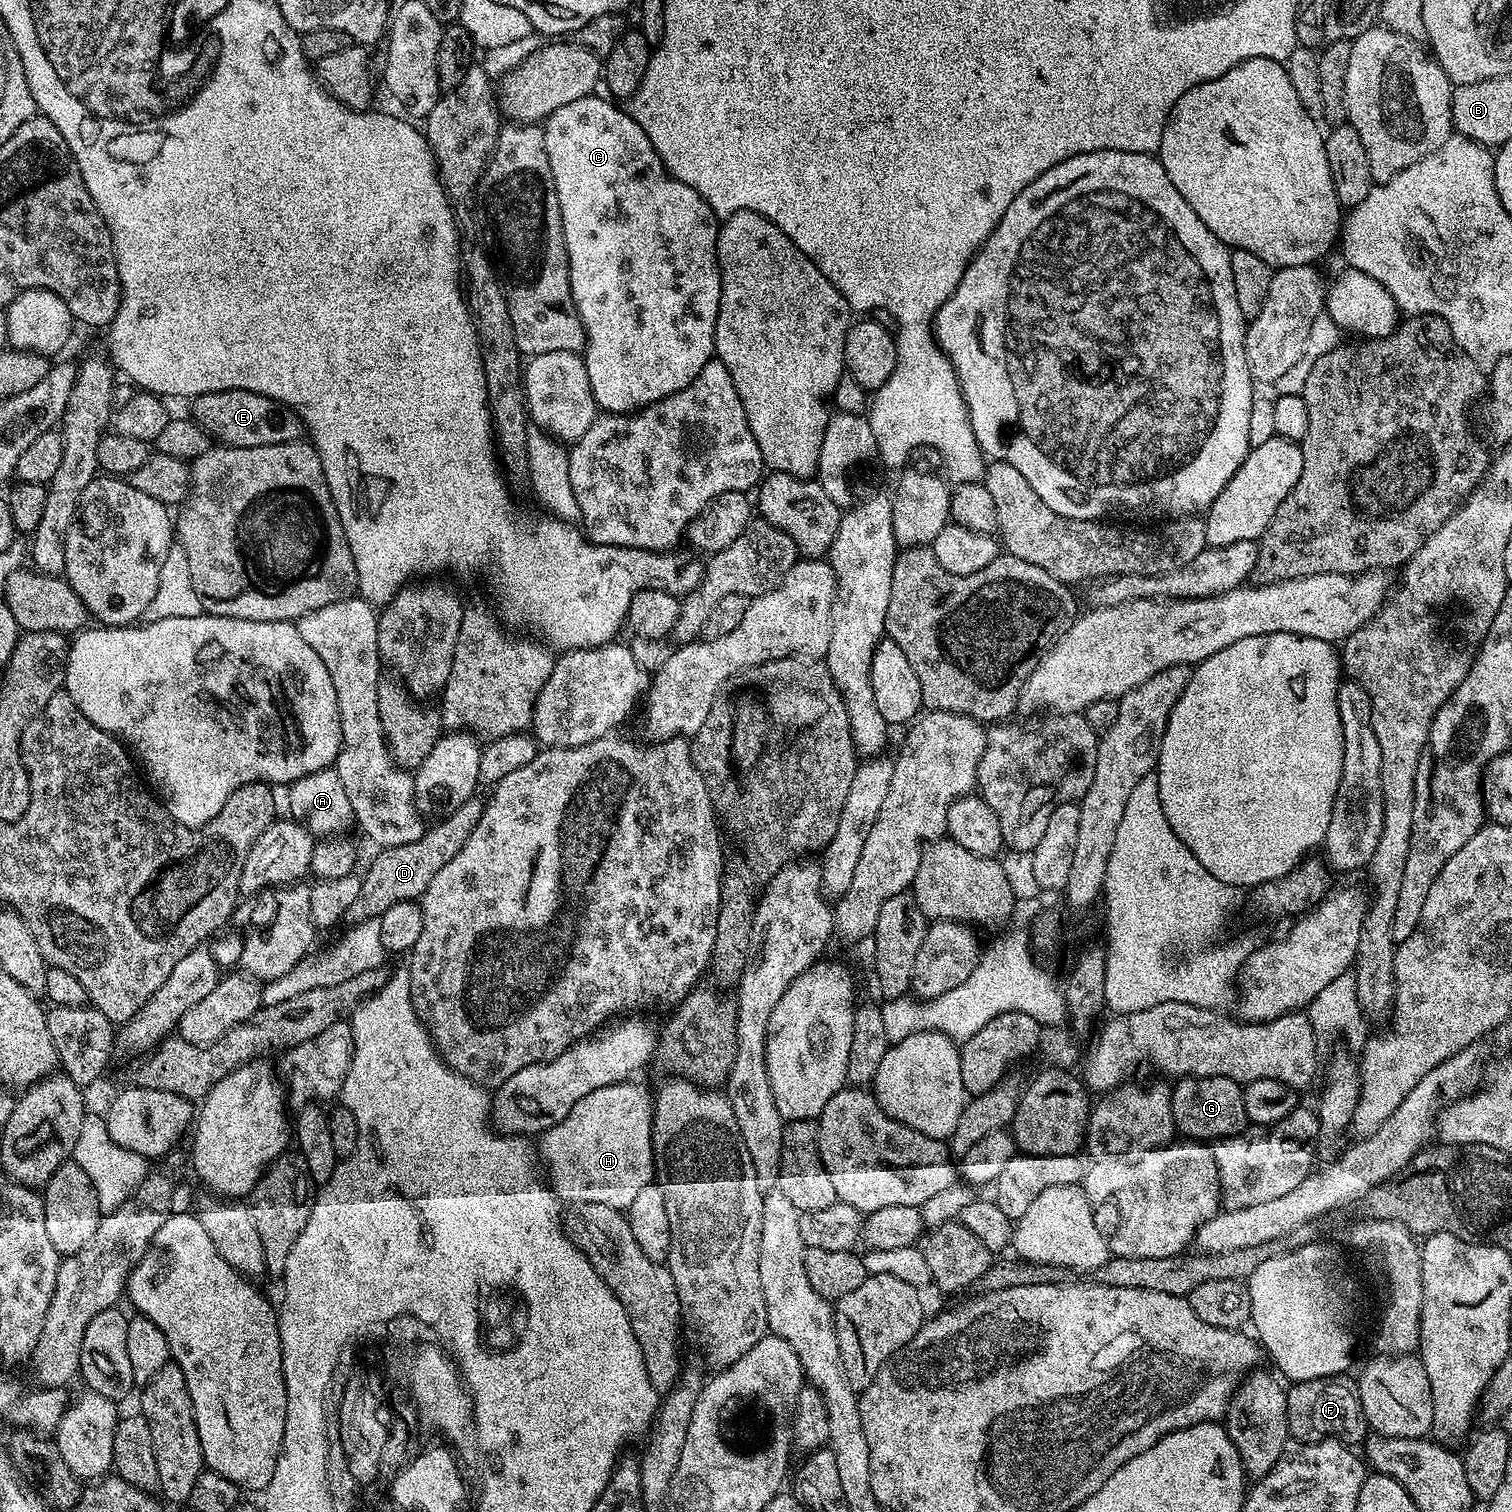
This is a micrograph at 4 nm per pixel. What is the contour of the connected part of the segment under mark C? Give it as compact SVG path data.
M593 94L586 98L578 98L578 102L566 102L566 106L558 106L558 110L548 115L542 127L546 142L546 158L550 158L550 170L562 214L562 234L568 255L570 294L584 327L585 341L582 355L586 375L590 377L590 390L594 394L596 407L601 413L627 414L638 412L641 408L690 386L690 382L698 378L702 366L706 366L706 362L714 358L716 351L714 330L718 322L720 305L720 263L716 257L720 224L714 210L710 210L710 206L700 197L698 190L690 190L686 182L678 182L678 178L674 178L665 170L662 158L654 150L650 138L646 138L646 130L642 130L642 126L638 126L638 122L634 122L634 118L629 116L623 107L617 106L611 99L608 100L603 100L600 94Z

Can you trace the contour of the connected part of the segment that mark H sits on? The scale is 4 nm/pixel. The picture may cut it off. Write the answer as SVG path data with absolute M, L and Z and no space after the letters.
M636 1082L602 1086L594 1094L586 1094L562 1122L539 1137L538 1156L548 1167L547 1183L561 1201L569 1205L592 1202L627 1210L634 1197L653 1183L654 1096L642 1085L632 1083Z

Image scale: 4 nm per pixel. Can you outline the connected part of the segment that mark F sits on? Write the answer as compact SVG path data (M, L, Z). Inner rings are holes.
M1351 1375L1327 1376L1321 1380L1302 1380L1287 1389L1286 1422L1288 1434L1301 1444L1317 1444L1319 1440L1339 1440L1349 1446L1363 1445L1370 1429L1364 1417L1360 1389Z

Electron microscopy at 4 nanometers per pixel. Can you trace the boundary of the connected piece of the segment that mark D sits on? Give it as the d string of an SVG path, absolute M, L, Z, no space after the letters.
M473 798L462 802L458 810L447 813L443 818L437 819L433 826L425 827L424 836L418 838L418 842L406 842L406 846L394 846L393 848L380 848L377 856L373 858L368 873L363 873L360 881L360 893L354 898L354 906L350 906L347 919L352 922L378 918L394 902L406 902L407 900L419 901L423 896L426 886L462 846L466 846L466 838L478 826L478 818L482 814L485 801Z

